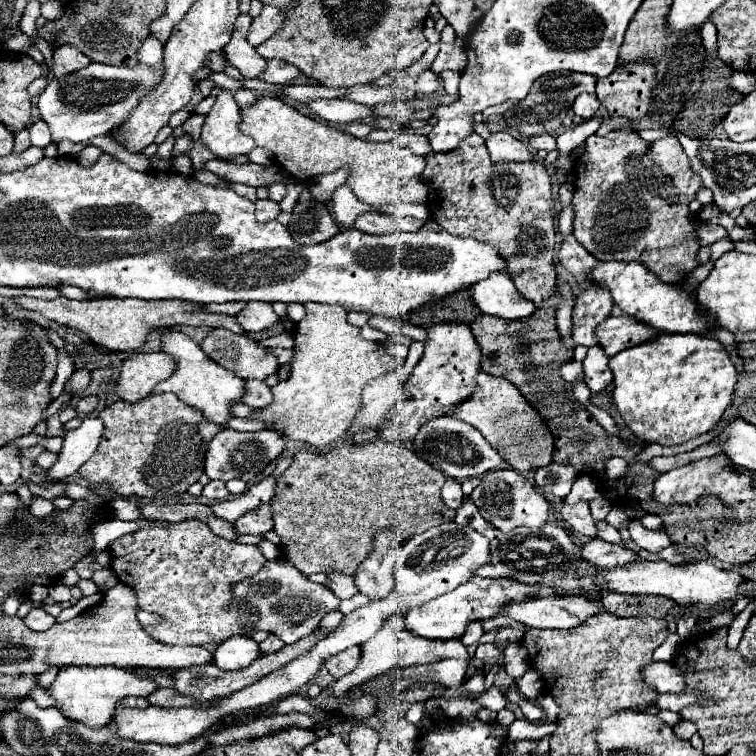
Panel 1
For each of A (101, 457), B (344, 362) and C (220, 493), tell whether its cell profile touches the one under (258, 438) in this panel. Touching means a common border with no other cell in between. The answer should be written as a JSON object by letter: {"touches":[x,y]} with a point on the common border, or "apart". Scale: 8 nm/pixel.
{"A":{"touches":[207,449]},"B":{"touches":[278,432]},"C":{"touches":[219,480]}}

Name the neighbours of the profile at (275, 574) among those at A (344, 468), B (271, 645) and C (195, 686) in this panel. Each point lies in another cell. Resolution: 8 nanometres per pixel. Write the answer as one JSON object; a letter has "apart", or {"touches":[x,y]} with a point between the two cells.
{"A":{"touches":[293,565]},"B":{"touches":[278,637]},"C":{"touches":[301,638]}}

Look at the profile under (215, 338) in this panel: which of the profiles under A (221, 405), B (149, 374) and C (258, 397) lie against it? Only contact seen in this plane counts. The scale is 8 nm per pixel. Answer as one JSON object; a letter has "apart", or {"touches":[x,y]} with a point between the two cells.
{"A":{"touches":[220,364]},"B":"apart","C":{"touches":[255,378]}}

